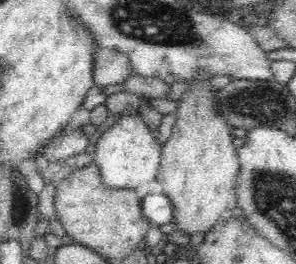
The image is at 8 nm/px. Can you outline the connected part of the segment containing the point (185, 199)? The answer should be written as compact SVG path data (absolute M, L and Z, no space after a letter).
M199 75L194 79L195 89L185 93L179 99L179 109L175 113L177 122L173 127L173 133L168 141L162 144L162 160L160 161L157 181L162 185L162 193L171 201L173 213L173 227L191 239L193 236L208 234L215 224L223 219L224 214L239 209L239 200L236 194L236 179L239 175L239 158L237 150L233 146L234 135L232 126L228 125L223 118L219 118L214 107L216 92L210 89L208 75Z

